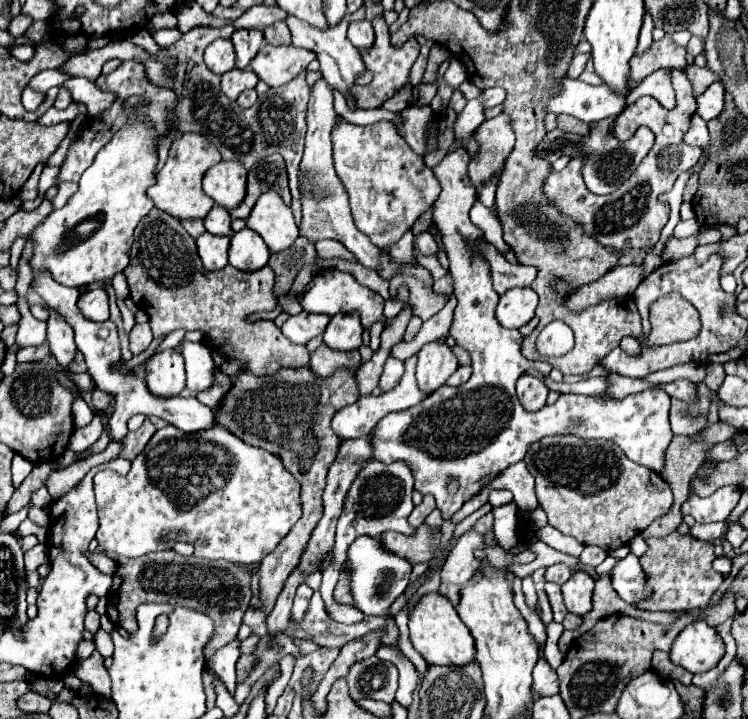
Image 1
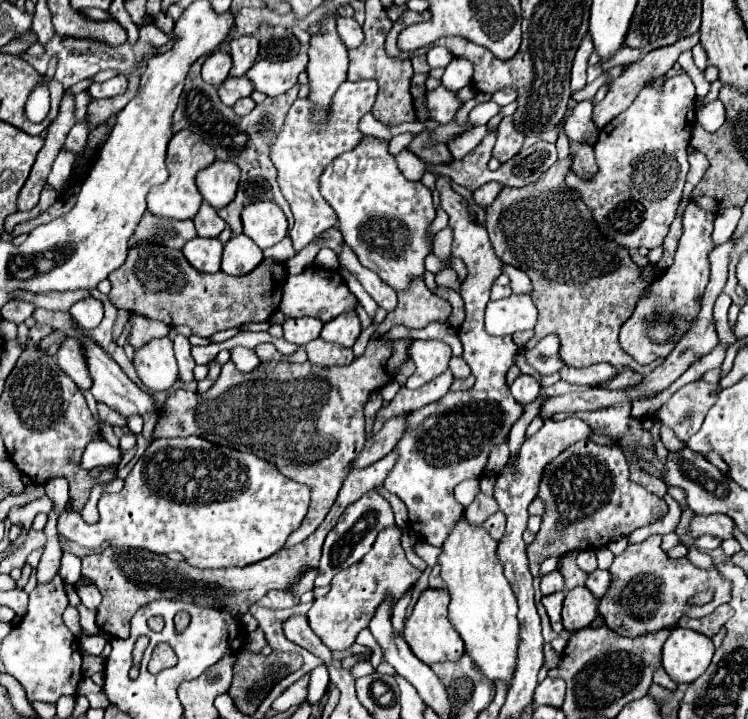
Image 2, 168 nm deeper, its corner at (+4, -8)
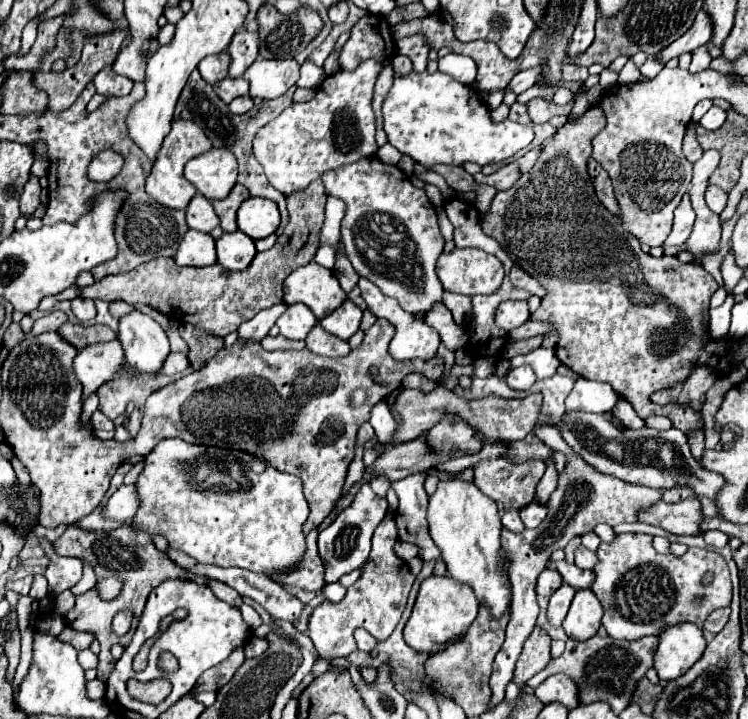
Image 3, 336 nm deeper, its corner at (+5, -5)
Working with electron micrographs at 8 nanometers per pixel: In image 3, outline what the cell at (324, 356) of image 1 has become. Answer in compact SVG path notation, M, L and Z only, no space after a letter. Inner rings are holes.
M316 325L306 337L306 347L316 355L326 355L326 357L344 357L350 353L346 341L338 339L336 335L330 335L320 325Z

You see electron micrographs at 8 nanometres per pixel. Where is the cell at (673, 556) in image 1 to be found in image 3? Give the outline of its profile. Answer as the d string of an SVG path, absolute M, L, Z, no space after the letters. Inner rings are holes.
M620 533L612 543L600 543L598 563L590 589L604 607L602 625L612 639L640 639L660 635L668 627L690 621L698 627L706 617L732 601L730 571L726 561L712 549L688 549L682 557L660 555L652 547L652 537L644 533ZM704 573L714 573L710 585L702 585Z

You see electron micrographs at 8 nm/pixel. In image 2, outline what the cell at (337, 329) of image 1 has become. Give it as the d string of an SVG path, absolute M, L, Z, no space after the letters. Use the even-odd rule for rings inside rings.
M345 312L343 316L337 316L335 320L327 322L321 330L321 338L331 344L339 344L345 348L351 348L361 332L361 324L355 312Z

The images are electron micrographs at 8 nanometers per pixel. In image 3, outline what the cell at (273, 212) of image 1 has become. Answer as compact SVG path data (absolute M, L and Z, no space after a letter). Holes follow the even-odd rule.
M250 197L238 209L238 229L252 239L272 235L280 225L280 213L274 201L264 197Z

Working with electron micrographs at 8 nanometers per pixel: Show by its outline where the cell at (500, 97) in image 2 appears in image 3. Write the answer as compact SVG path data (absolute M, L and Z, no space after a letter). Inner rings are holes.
M542 65L532 67L532 69L524 69L510 81L510 85L506 89L512 89L514 93L522 93L528 87L532 87L540 77L542 77Z

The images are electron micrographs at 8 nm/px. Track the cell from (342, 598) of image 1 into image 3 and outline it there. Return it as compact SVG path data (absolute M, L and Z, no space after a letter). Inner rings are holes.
M388 513L374 531L372 553L364 565L362 577L352 587L348 587L348 593L340 603L334 605L330 601L324 601L314 609L310 617L310 629L308 629L308 637L312 639L318 653L318 659L312 667L314 677L320 677L322 673L328 671L330 659L348 657L354 651L354 637L352 637L354 629L362 627L378 641L384 641L398 625L402 611L406 607L410 587L414 583L414 575L410 573L408 565L394 555L396 541L398 541L398 531L394 525L394 515Z

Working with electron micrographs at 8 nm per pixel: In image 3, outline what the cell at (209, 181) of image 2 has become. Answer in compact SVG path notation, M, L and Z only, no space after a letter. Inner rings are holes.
M210 149L184 167L184 177L210 201L226 197L236 185L236 175L236 157L228 149Z

